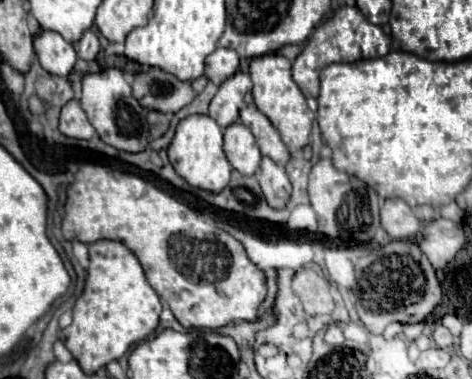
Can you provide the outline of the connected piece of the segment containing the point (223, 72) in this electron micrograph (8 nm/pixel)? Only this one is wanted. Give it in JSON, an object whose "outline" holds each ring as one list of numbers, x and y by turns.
{"outline":[[219,47,205,59,205,75,215,85,221,85,239,69,239,55,233,49]]}

